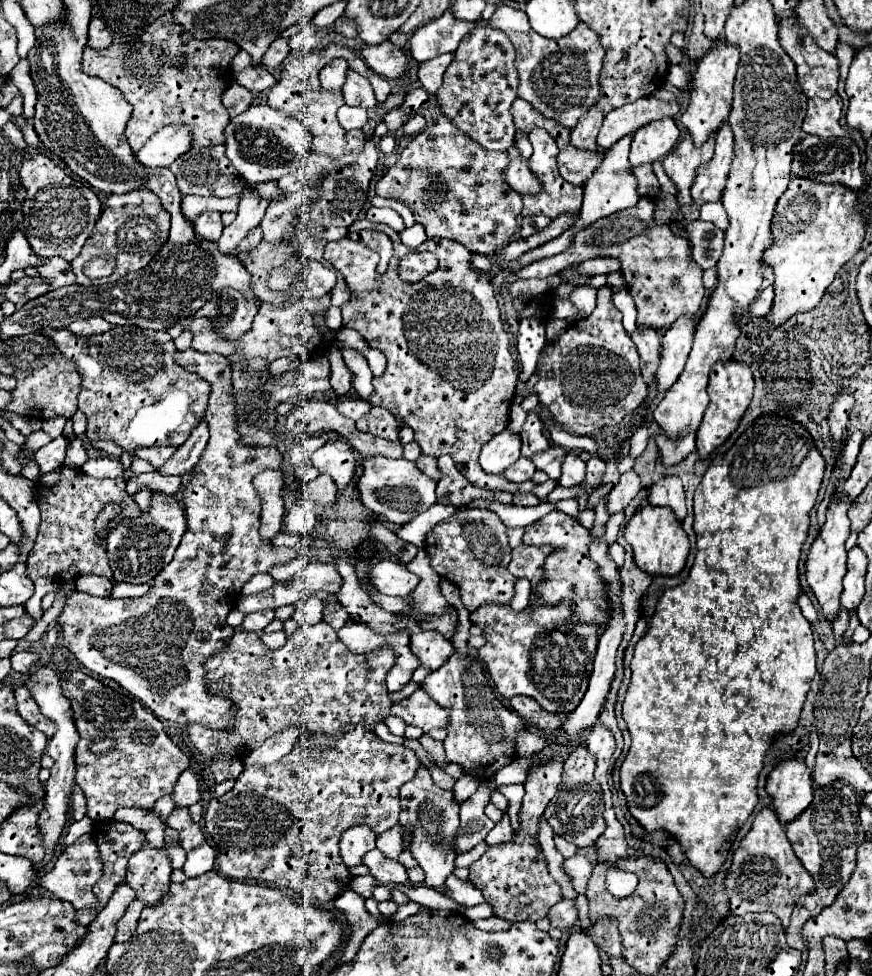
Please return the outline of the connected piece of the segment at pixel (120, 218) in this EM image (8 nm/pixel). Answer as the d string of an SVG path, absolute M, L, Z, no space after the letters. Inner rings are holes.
M145 188L129 192L129 194L121 194L121 196L119 194L109 196L109 200L105 202L103 214L101 214L99 222L95 224L93 232L89 234L89 238L87 238L81 254L69 262L71 270L75 272L75 284L89 287L117 282L119 278L127 276L129 272L135 272L135 270L141 270L143 266L147 266L153 260L153 256L161 250L161 246L167 242L167 236L169 236L169 218L171 216L161 206L159 198L153 192L145 190ZM103 254L113 256L117 260L115 272L109 278L89 280L83 274L85 262L91 260L91 258L103 256Z

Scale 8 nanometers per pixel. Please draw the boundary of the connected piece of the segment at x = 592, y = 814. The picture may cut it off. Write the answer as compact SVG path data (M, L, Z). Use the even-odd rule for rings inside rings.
M579 744L565 760L563 780L557 788L557 796L553 796L553 800L547 804L543 814L545 820L549 820L549 826L553 828L553 832L559 836L565 836L577 848L593 846L605 830L603 792L599 782L593 778L593 770L595 770L595 756L587 750L587 746Z

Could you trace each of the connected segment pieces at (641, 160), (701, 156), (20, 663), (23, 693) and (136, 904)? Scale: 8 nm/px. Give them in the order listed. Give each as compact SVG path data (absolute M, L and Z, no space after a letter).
M673 118L657 120L653 124L645 124L645 128L633 134L629 162L633 166L651 164L663 156L667 156L679 140L679 128Z
M687 136L685 140L681 140L681 144L663 160L663 168L667 172L667 176L671 178L671 182L677 186L677 200L679 204L689 204L691 196L689 196L689 188L695 182L697 176L697 168L705 162L711 160L713 156L713 146L715 146L715 138L711 138L709 142L705 142L703 146L695 146L691 136Z
M15 652L15 654L11 654L11 666L19 674L29 674L37 662L39 662L37 652Z
M19 686L17 692L15 692L15 698L17 698L17 710L19 710L21 718L23 718L25 722L29 722L31 726L39 728L47 738L51 738L53 732L55 732L55 724L41 714L41 710L39 710L37 702L33 700L29 688Z
M133 900L125 912L125 916L117 922L117 936L115 936L115 942L127 942L131 938L131 934L135 932L137 928L137 920L141 916L141 910L143 910L145 904L141 904L141 900Z

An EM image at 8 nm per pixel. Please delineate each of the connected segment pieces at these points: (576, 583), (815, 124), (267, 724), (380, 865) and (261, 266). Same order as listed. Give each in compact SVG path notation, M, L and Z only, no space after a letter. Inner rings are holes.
M553 510L547 516L543 516L541 520L525 526L525 536L523 536L525 544L533 544L533 546L543 546L543 544L551 544L557 546L561 550L553 552L547 562L545 562L545 584L539 584L539 598L545 600L547 604L557 604L561 600L571 600L573 602L573 616L577 618L577 622L583 624L599 624L605 626L607 618L609 618L609 610L607 610L607 590L605 590L605 582L599 578L599 570L597 564L593 564L589 560L589 530L583 528L575 518L567 516L561 510Z
M833 96L829 100L809 98L807 114L803 120L803 132L815 136L845 136L847 132L839 124L841 98Z
M319 622L311 628L299 628L295 636L287 640L287 644L279 650L267 650L263 642L259 640L257 632L235 632L231 642L227 644L225 650L221 650L217 656L211 656L205 664L207 670L207 684L213 694L223 694L235 702L237 714L235 714L235 728L231 730L209 730L203 728L201 724L187 724L187 732L191 742L197 746L201 754L207 758L213 758L217 754L227 754L233 758L243 758L251 750L259 748L269 736L275 732L289 728L289 726L299 726L303 730L299 742L307 736L309 740L329 746L335 744L341 736L341 726L345 724L363 724L369 730L375 728L379 718L389 716L391 700L389 692L385 688L385 674L389 668L395 664L395 656L389 648L381 648L369 654L353 654L345 644L339 640L337 632L325 624Z
M371 850L363 858L363 864L369 868L371 876L375 876L381 884L409 884L405 866L385 858L379 850Z
M263 240L257 248L253 248L253 252L249 252L249 256L243 258L243 266L251 274L253 292L263 302L283 304L283 300L285 300L283 296L279 296L279 294L275 296L275 292L269 292L267 276L273 268L277 268L281 262L289 260L291 256L293 256L293 244L269 244Z

